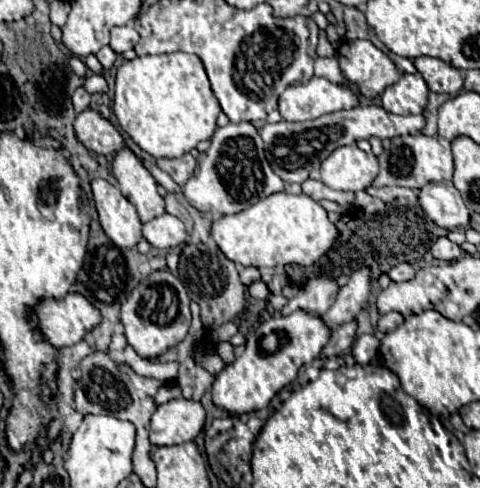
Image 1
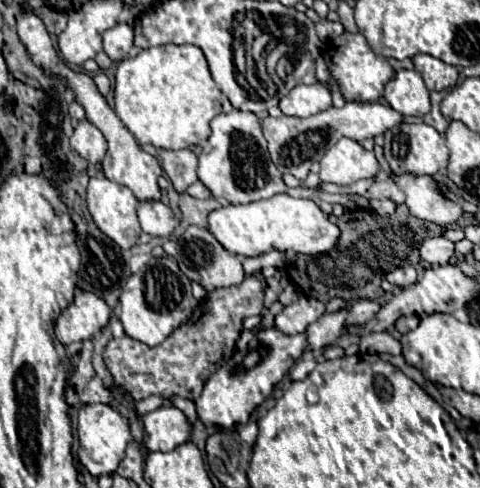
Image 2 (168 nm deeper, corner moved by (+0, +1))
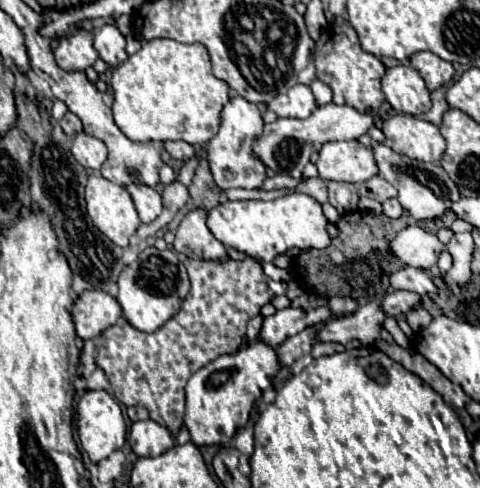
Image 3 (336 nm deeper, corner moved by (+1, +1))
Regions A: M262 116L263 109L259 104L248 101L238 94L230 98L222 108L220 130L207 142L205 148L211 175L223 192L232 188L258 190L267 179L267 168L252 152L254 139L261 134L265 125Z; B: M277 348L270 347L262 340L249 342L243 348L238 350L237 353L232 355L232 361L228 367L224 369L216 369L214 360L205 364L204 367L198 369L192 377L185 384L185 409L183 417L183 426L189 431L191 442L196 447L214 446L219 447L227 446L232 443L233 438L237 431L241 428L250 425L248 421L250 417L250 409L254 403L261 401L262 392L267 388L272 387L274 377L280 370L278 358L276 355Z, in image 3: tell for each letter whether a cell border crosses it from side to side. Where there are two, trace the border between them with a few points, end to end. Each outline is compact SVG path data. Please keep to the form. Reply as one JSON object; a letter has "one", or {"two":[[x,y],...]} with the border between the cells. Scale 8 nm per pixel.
{"A":"one","B":"one"}

